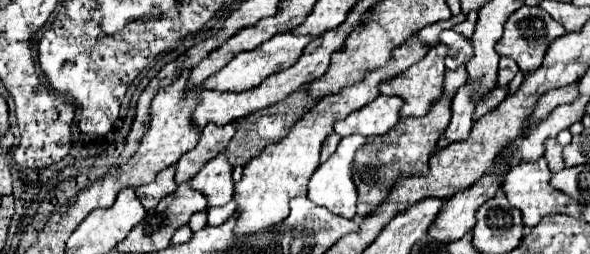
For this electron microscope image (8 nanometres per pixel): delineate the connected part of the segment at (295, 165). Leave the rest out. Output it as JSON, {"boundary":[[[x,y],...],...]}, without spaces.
{"boundary":[[[417,36],[411,38],[405,46],[399,46],[397,50],[393,50],[393,58],[385,66],[369,72],[363,82],[347,86],[337,94],[325,96],[313,110],[309,110],[291,128],[291,132],[283,140],[269,144],[257,158],[253,158],[245,166],[243,178],[235,184],[233,202],[237,204],[237,210],[235,210],[237,220],[235,220],[233,232],[237,236],[247,236],[247,234],[271,230],[273,226],[281,224],[289,216],[289,198],[291,196],[307,196],[307,182],[309,182],[311,174],[317,170],[317,166],[321,164],[319,152],[321,152],[325,138],[333,132],[333,124],[337,120],[345,120],[351,112],[373,102],[379,96],[381,82],[389,82],[389,80],[397,78],[397,74],[403,74],[411,64],[419,62],[427,54],[427,50],[429,48],[423,46],[417,40]]]}

